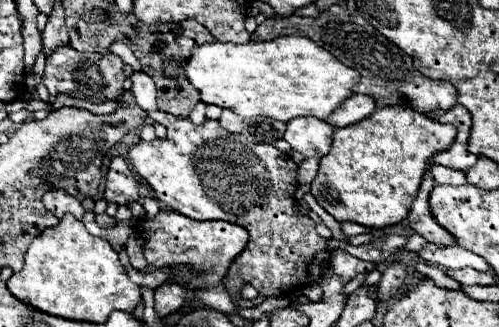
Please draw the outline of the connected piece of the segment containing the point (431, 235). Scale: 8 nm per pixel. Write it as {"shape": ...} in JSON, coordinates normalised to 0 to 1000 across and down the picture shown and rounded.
{"shape":[[[858,517],[858,523],[854,523],[854,541],[850,541],[850,554],[846,554],[846,566],[842,566],[838,602],[830,609],[826,639],[822,639],[822,651],[818,651],[818,682],[822,682],[822,694],[826,694],[838,719],[846,719],[858,743],[870,743],[870,749],[878,749],[878,755],[902,755],[902,749],[914,743],[910,725],[874,682],[874,670],[866,664],[862,633],[858,633],[858,596],[862,596],[866,572],[870,572],[870,547],[862,541],[862,517]]]}

